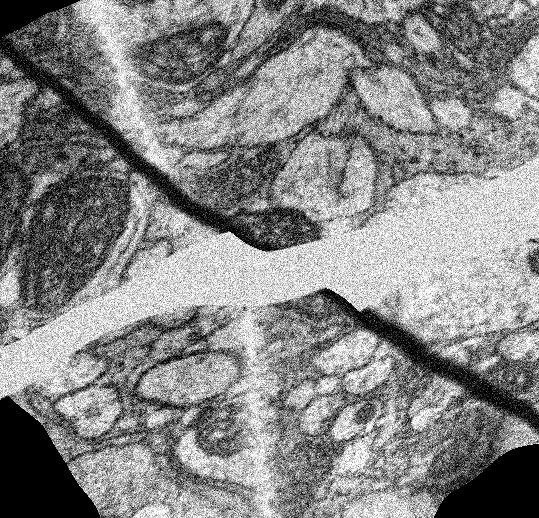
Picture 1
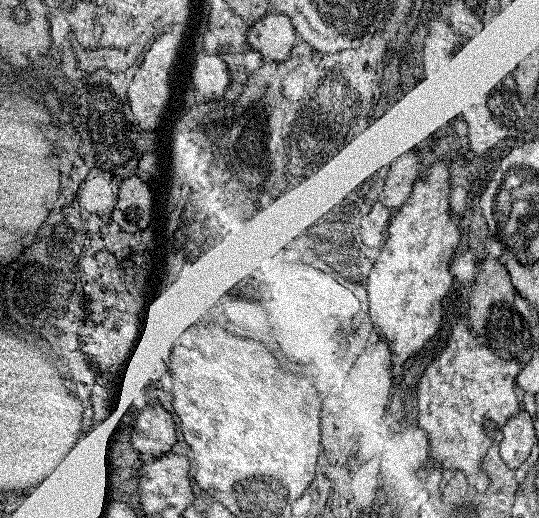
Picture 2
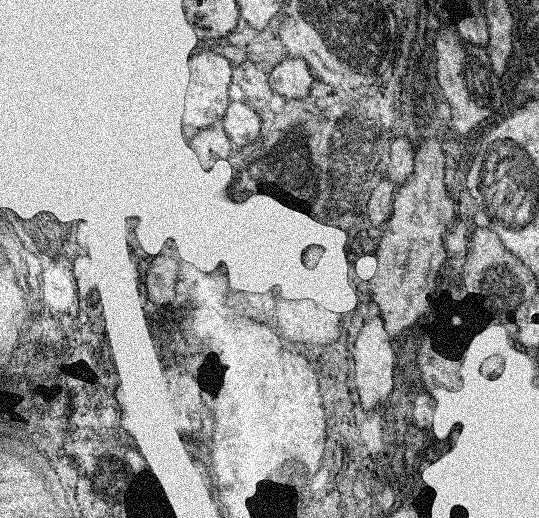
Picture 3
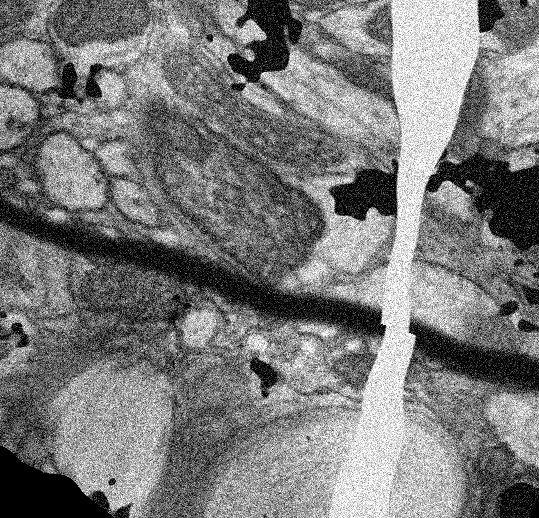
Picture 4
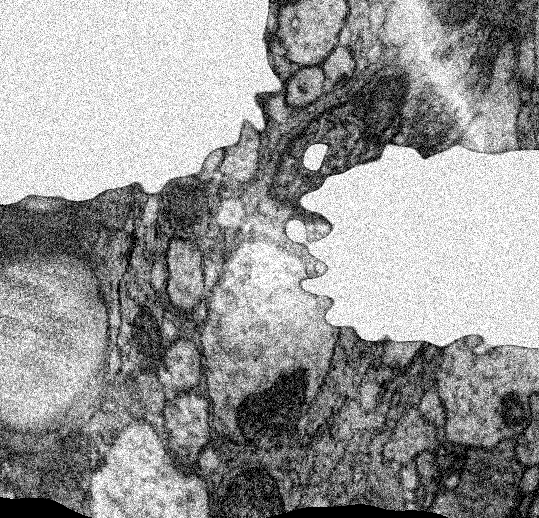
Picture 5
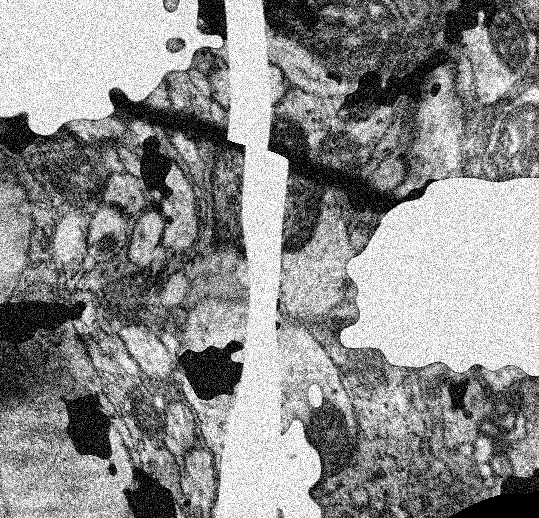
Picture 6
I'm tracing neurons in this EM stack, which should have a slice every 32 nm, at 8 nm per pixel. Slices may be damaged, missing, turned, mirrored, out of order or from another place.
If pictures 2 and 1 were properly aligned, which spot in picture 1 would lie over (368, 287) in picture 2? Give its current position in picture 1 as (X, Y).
(286, 135)

